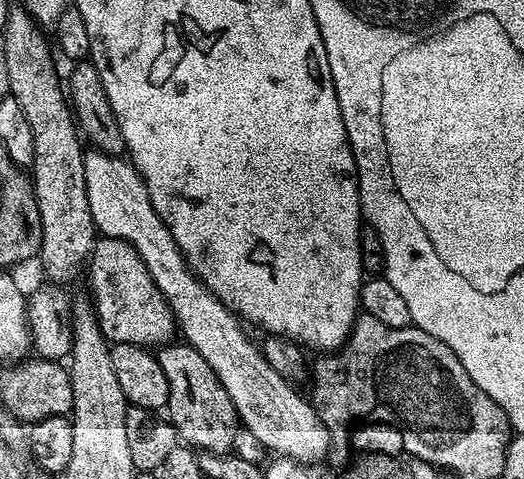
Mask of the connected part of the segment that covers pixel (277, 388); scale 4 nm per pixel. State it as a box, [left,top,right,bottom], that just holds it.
[83,149,332,461]

